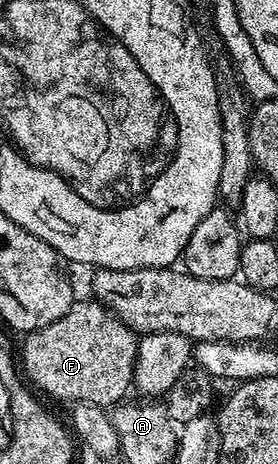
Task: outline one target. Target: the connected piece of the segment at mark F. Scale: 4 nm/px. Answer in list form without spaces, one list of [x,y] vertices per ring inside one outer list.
[[[73,301],[71,308],[61,318],[54,320],[54,324],[46,324],[46,328],[29,330],[23,335],[24,362],[22,358],[22,370],[27,381],[41,395],[49,394],[52,398],[61,398],[62,401],[68,402],[67,404],[89,402],[95,406],[112,408],[125,401],[133,389],[132,377],[136,367],[138,335],[129,326],[122,324],[122,320],[118,320],[118,316],[111,314],[101,302],[87,301]]]

